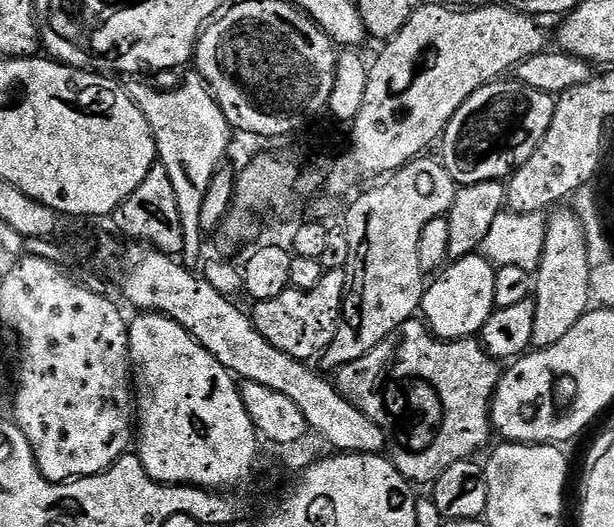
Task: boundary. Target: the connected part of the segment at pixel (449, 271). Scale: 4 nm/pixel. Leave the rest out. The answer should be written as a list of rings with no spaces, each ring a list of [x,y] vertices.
[[[475,253],[450,261],[440,271],[441,278],[434,282],[432,279],[426,285],[419,314],[436,338],[454,342],[460,338],[480,335],[483,324],[487,324],[495,309],[496,275],[493,263],[480,253]]]

